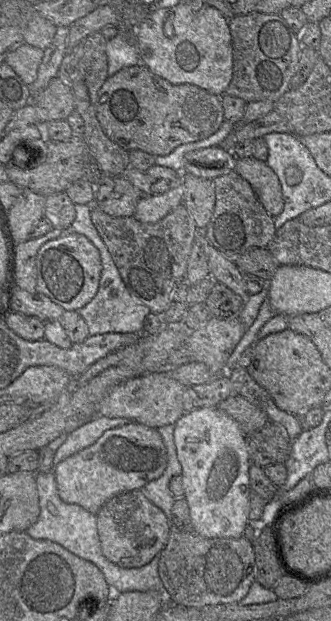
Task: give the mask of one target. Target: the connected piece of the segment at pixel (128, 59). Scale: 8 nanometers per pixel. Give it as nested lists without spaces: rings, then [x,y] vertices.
[[[121,30],[115,37],[107,40],[106,55],[109,76],[113,76],[125,67],[141,63],[135,39]]]

